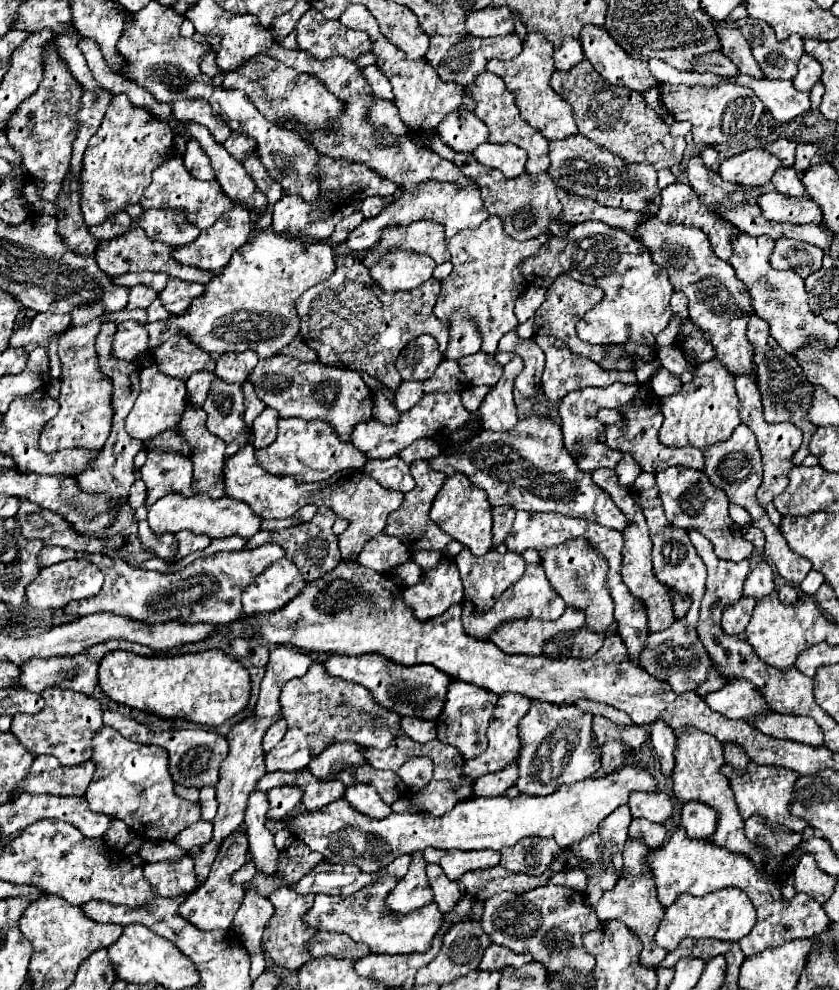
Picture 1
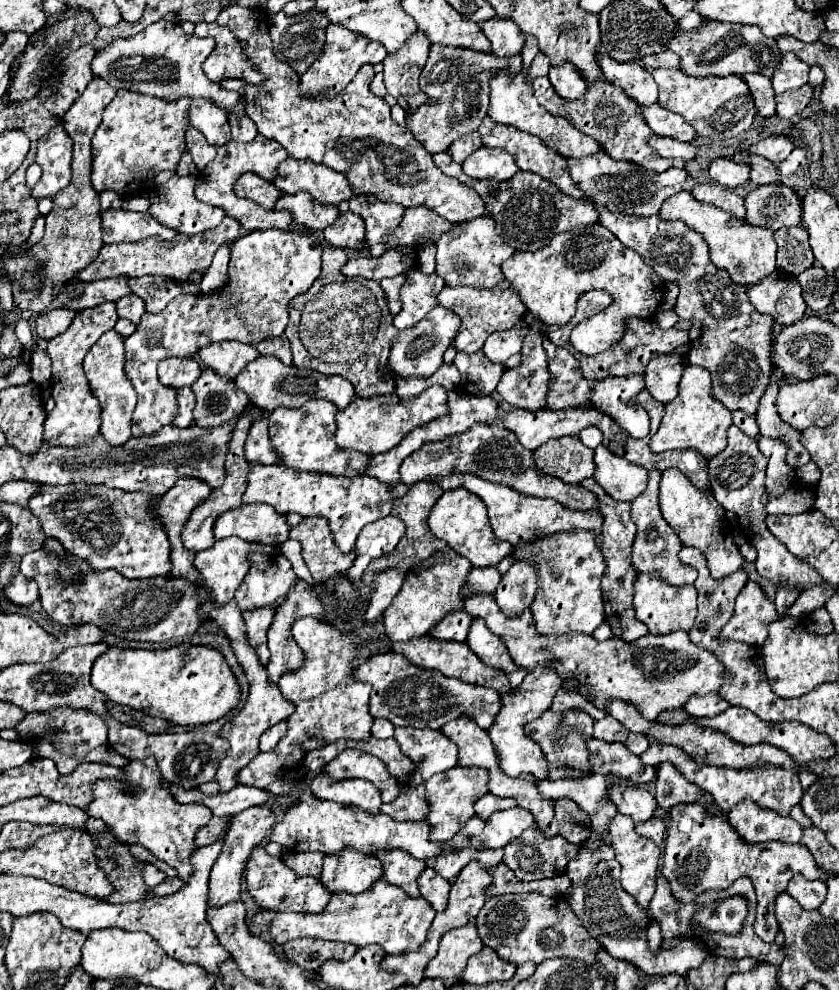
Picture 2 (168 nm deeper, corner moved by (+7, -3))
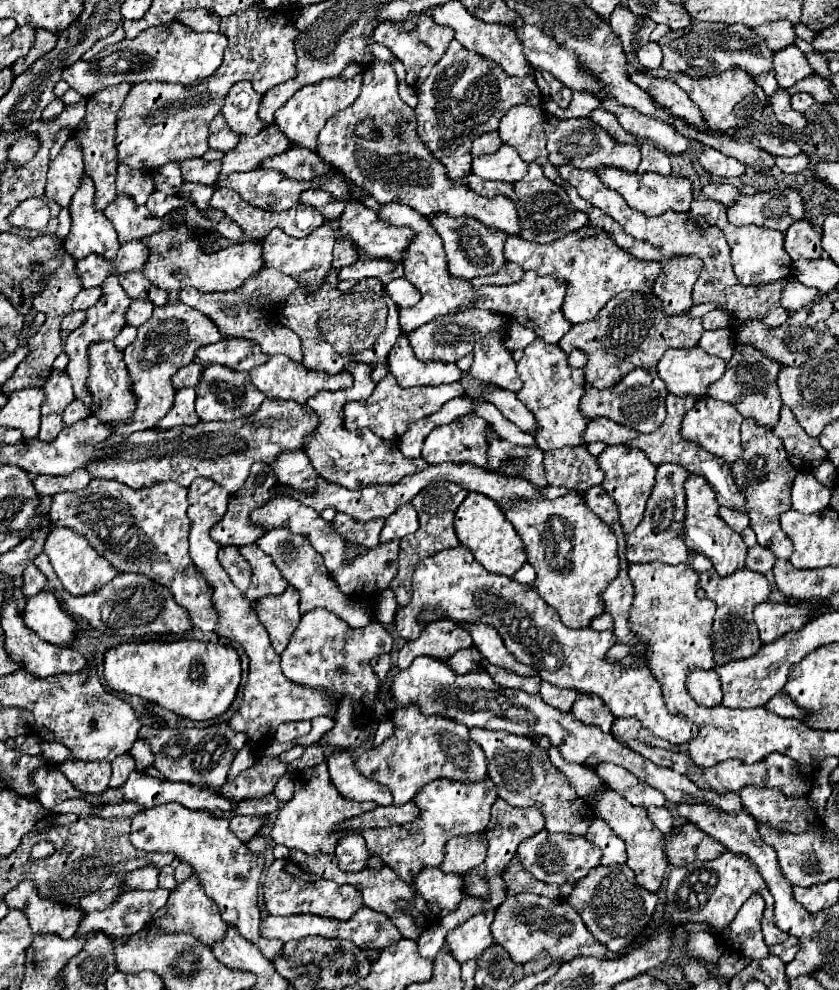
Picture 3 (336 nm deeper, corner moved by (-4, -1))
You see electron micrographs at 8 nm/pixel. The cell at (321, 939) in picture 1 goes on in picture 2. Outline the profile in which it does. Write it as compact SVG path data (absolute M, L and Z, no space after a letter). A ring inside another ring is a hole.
M293 939L283 945L283 953L289 961L301 965L305 971L315 973L325 961L339 959L347 961L357 951L355 945L349 943L335 943L323 939Z

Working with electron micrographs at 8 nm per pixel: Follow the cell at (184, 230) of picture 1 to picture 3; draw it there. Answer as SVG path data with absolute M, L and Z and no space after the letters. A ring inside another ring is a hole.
M118 195L106 209L104 215L114 225L118 233L118 241L134 241L144 239L148 235L154 235L160 231L160 227L178 227L186 219L184 209L176 209L164 217L152 217L146 205L134 205L128 195Z

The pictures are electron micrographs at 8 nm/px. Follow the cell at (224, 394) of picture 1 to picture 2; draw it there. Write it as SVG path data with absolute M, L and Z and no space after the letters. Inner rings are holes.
M203 369L201 377L191 385L197 405L193 419L201 427L217 427L241 415L249 405L249 397L241 393L227 377L217 377L213 369Z

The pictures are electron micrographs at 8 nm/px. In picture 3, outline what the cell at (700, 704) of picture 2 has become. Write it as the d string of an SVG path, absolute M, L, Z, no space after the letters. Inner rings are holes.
M696 669L688 675L688 683L686 683L688 693L692 695L692 699L702 705L702 707L716 707L722 705L722 691L720 691L720 681L716 679L714 669L702 671Z

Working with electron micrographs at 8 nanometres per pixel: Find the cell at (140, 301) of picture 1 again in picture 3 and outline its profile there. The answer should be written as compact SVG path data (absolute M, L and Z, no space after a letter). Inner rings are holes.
M134 299L128 307L126 323L132 325L132 327L144 325L152 317L152 309L154 309L154 305L148 299Z

